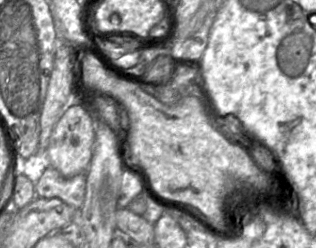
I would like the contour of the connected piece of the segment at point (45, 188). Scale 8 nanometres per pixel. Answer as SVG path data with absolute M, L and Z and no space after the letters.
M47 167L35 183L35 193L36 197L59 198L80 210L86 193L86 173L66 178L54 167Z

